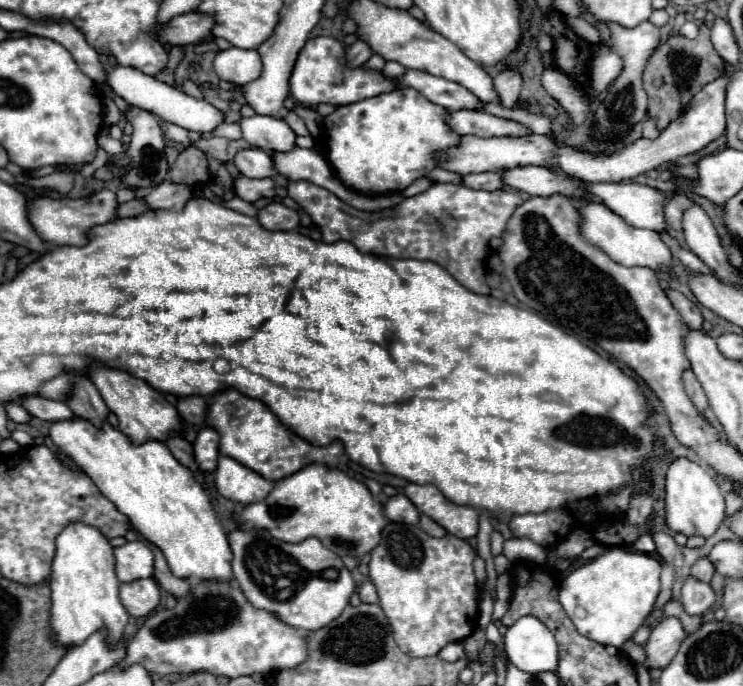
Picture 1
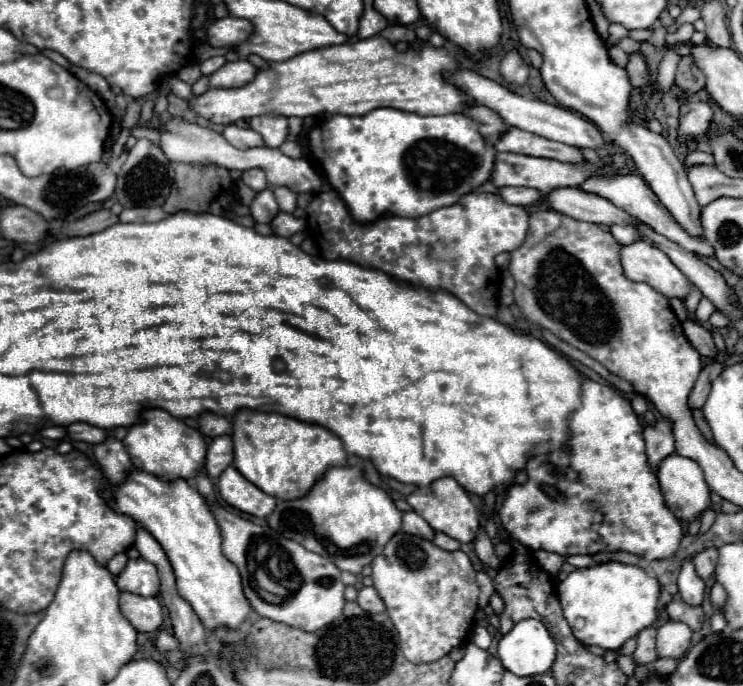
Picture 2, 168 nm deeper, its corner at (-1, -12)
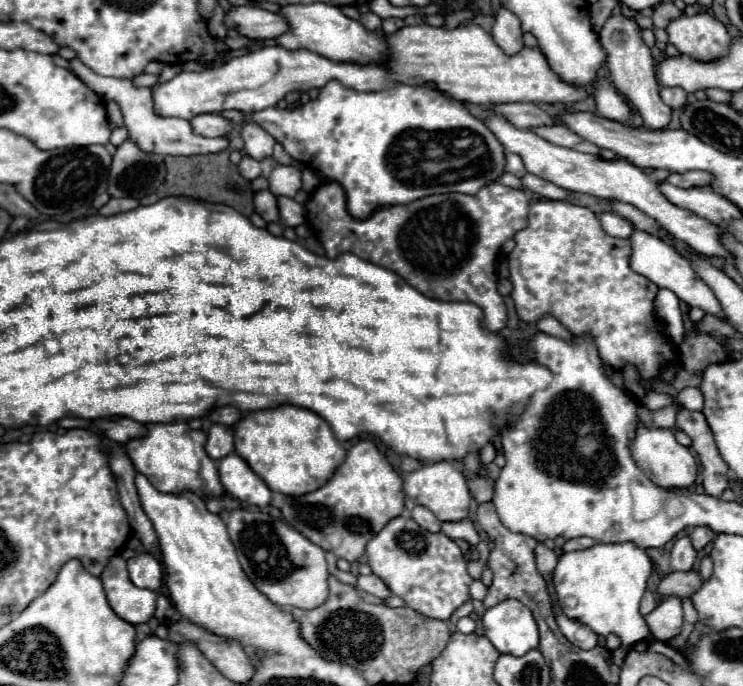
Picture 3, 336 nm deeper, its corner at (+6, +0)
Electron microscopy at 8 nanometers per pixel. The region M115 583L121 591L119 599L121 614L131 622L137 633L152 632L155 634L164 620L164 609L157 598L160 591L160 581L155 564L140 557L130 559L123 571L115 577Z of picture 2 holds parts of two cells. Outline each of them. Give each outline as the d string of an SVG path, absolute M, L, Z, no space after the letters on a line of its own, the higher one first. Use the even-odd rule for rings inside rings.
M140 557L127 562L123 571L115 577L115 583L120 591L139 596L157 596L160 591L157 567Z
M121 591L121 614L131 622L137 633L156 633L163 624L163 611L157 596L139 596Z

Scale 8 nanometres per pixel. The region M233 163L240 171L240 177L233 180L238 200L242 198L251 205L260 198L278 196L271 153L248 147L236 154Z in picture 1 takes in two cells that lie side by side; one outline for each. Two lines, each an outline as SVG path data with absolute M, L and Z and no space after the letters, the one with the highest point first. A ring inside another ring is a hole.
M248 147L238 152L233 158L233 163L240 171L240 175L246 178L261 179L276 176L271 153L261 148Z
M240 175L239 178L233 181L238 200L241 198L242 200L246 200L248 205L251 205L260 198L273 199L275 196L278 196L273 177L252 179Z

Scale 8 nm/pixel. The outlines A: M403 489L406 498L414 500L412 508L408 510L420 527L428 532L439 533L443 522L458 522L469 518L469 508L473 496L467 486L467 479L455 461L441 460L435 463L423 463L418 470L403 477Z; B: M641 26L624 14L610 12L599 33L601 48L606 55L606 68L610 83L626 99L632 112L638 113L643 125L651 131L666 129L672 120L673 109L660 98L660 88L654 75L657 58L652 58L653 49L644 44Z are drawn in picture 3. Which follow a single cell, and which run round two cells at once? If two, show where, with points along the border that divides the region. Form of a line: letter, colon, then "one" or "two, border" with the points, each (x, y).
A: two, border (414, 505), (424, 505), (442, 522)
B: one

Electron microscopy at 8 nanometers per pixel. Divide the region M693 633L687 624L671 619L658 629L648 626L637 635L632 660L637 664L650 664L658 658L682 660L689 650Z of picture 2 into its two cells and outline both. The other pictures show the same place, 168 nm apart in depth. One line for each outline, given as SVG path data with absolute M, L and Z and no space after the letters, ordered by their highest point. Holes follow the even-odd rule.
M669 619L657 629L656 655L663 659L682 660L689 650L693 633L687 624Z
M648 626L637 635L637 646L632 654L632 660L637 664L650 664L658 660L656 655L656 633L657 628Z

